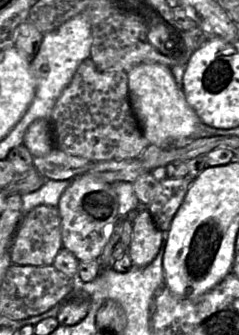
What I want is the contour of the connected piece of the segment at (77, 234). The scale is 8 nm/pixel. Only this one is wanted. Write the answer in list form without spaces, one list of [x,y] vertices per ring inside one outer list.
[[[137,158],[97,161],[85,174],[70,180],[57,206],[61,217],[63,248],[72,252],[79,262],[98,260],[114,221],[119,217],[118,196],[113,184],[120,181],[133,183],[145,172],[149,171]]]

